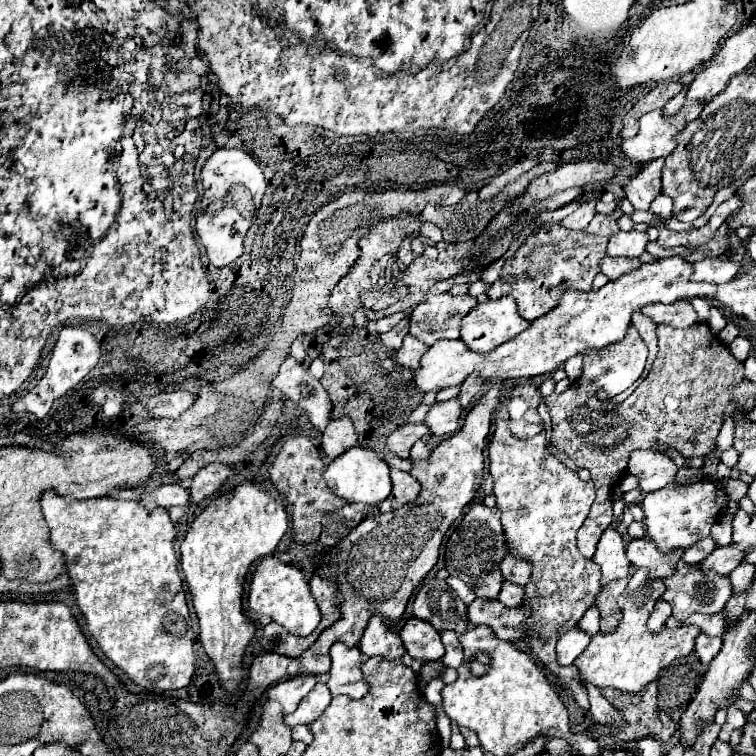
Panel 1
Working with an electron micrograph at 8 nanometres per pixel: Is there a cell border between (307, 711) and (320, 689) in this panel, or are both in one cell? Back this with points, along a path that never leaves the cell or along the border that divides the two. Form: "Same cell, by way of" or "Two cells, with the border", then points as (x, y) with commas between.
Same cell, by way of (314, 701)

